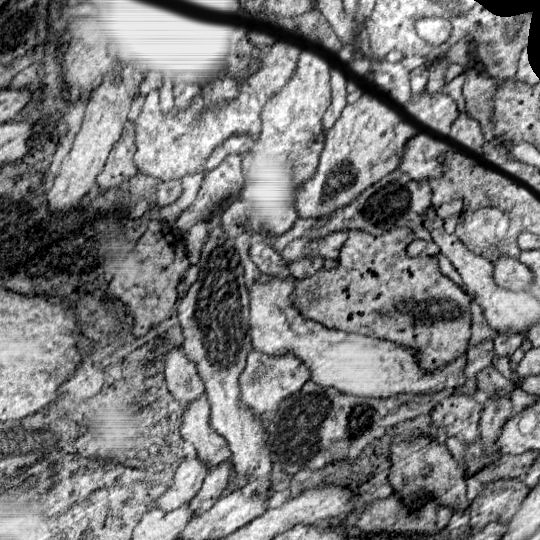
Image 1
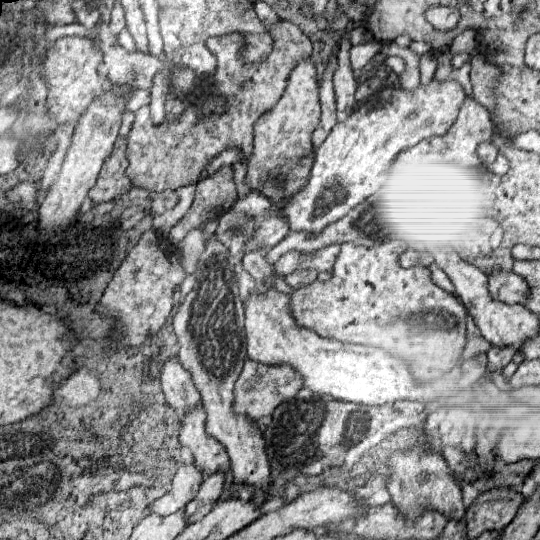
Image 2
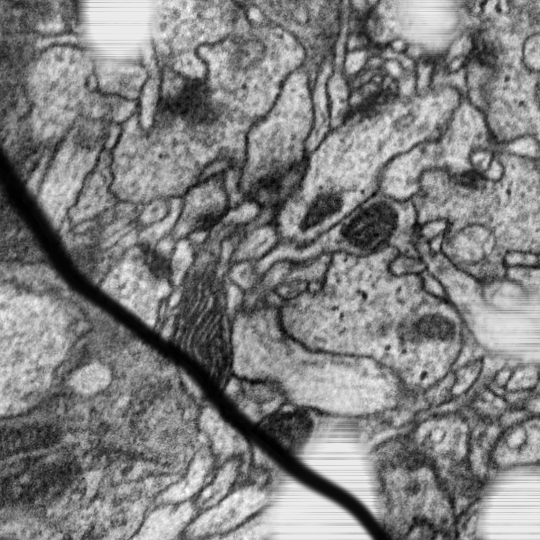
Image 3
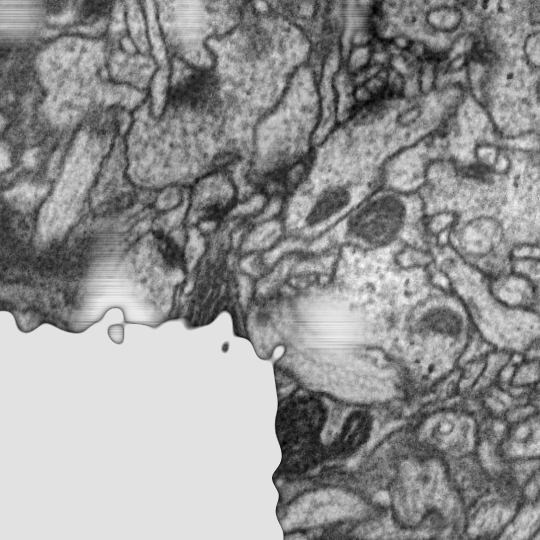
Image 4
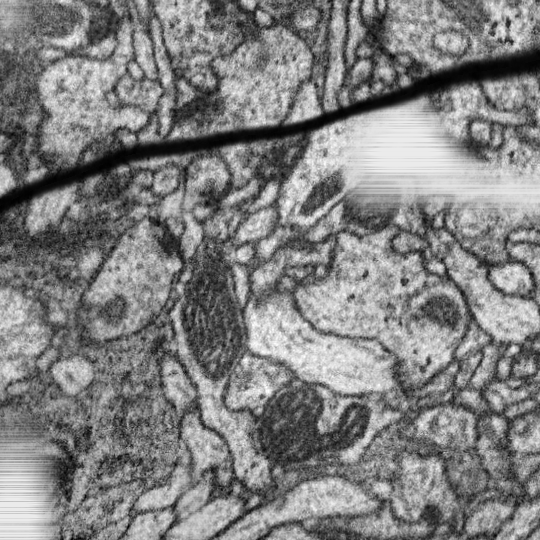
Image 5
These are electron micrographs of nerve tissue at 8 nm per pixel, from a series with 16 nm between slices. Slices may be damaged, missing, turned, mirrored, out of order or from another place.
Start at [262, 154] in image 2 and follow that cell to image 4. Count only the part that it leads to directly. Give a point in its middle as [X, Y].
[283, 141]

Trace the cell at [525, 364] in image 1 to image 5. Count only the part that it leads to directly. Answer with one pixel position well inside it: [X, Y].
[526, 366]

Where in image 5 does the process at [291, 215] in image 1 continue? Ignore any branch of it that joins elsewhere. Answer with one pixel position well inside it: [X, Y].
[259, 225]

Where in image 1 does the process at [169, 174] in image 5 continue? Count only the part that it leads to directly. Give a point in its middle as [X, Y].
[168, 193]

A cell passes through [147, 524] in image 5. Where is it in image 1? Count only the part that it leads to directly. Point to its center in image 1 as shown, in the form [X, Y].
[158, 529]

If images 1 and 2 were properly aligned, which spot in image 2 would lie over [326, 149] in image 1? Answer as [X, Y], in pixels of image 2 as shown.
[317, 164]

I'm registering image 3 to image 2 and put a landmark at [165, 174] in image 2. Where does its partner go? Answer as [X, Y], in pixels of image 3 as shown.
[153, 185]

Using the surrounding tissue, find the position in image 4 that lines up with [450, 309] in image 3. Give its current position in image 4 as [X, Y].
[457, 303]

